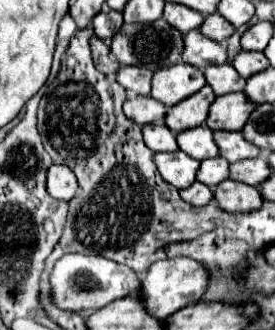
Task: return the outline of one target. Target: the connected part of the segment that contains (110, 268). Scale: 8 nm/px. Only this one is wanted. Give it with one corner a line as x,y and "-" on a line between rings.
67,254
55,264
51,272
51,286
53,286
53,300
59,308
71,312
85,312
85,310
99,310
111,304
113,300
139,292
141,282
131,268
107,260
103,256

